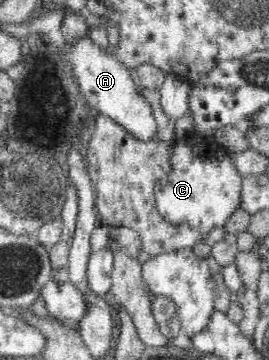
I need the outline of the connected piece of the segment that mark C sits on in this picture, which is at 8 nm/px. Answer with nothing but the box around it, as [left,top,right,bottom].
[154,142,241,235]

